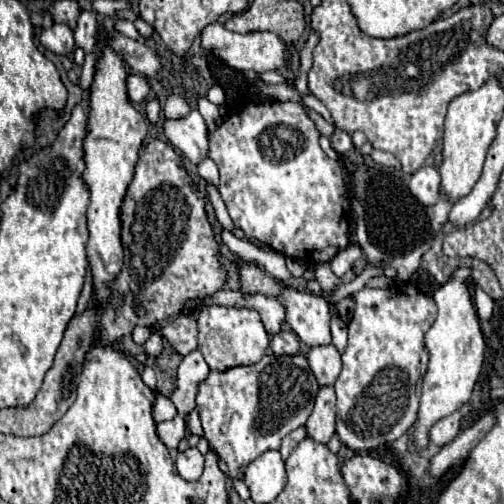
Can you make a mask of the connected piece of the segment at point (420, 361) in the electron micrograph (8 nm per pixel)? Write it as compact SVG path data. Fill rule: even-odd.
M405 282L393 284L389 288L365 286L353 298L355 298L355 312L349 322L349 342L343 352L343 370L335 382L337 434L347 448L355 452L367 452L383 444L395 442L401 434L405 434L411 428L411 424L417 418L421 380L429 362L429 350L425 346L423 334L437 318L437 306L431 296L419 292L413 284Z

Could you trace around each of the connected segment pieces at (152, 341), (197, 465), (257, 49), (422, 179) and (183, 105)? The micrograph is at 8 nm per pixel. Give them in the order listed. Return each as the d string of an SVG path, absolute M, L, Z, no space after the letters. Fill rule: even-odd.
M151 334L145 344L143 344L143 350L149 354L149 356L159 356L163 352L163 338L159 334Z
M195 446L187 448L183 452L177 452L175 466L177 466L177 472L185 480L197 480L203 472L203 454Z
M213 22L203 28L201 32L201 46L205 50L211 50L217 58L221 58L225 64L229 64L235 70L253 70L253 72L267 72L277 70L287 64L289 48L279 40L273 32L255 32L255 34L233 34L225 30L219 22Z
M423 166L411 176L409 190L421 204L431 206L439 200L439 182L439 172L433 166Z
M167 100L165 108L163 108L163 114L165 118L169 120L177 120L177 118L185 118L189 114L189 106L185 100Z

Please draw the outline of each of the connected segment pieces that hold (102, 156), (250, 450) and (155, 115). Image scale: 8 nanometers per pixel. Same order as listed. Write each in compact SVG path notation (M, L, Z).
M103 42L103 56L97 62L95 80L91 86L89 100L89 134L85 138L85 182L91 190L91 204L87 210L87 226L89 226L89 244L87 258L93 270L93 292L103 308L109 300L107 282L117 276L123 264L123 248L121 248L121 220L119 208L125 196L125 188L133 178L133 168L139 158L141 142L147 134L147 120L129 104L125 96L125 62L117 52L109 48L109 42Z
M267 352L257 364L251 366L237 366L227 372L211 372L205 384L201 384L197 394L197 406L201 408L201 426L205 438L217 450L217 454L225 460L229 474L233 478L243 478L243 470L255 458L259 458L267 450L275 450L281 446L281 440L293 432L295 428L303 426L313 410L313 402L317 396L319 384L307 364L303 354L297 356L275 356Z
M156 98L150 99L146 102L145 113L147 120L151 124L157 124L160 121L161 106Z

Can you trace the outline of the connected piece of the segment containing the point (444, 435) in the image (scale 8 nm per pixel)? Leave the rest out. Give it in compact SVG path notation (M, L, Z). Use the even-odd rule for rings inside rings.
M453 412L445 418L441 418L439 422L433 424L431 432L429 432L429 440L435 444L435 446L445 446L449 444L457 432L459 432L459 424L461 424L461 414L459 412Z

